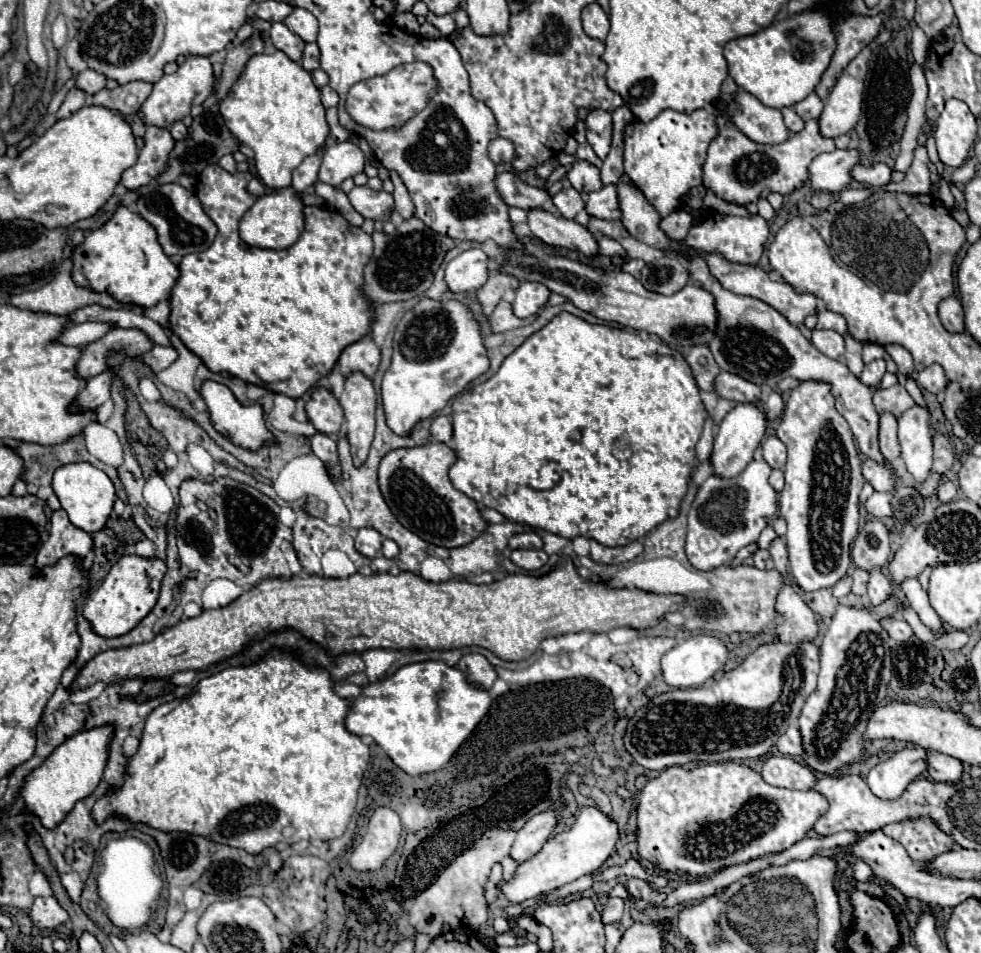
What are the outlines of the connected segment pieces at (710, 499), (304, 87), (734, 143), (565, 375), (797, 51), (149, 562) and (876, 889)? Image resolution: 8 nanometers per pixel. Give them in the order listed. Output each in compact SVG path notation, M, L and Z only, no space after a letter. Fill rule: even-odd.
M752 461L738 477L718 479L710 475L698 489L688 513L690 533L686 537L686 555L694 569L712 571L728 565L742 547L758 541L760 531L770 525L778 511L776 491L768 483L770 471L766 461Z
M282 51L254 55L234 83L232 93L220 103L220 113L238 141L254 151L256 171L270 189L290 187L290 173L302 159L316 155L330 135L326 111L320 101L320 91L312 83L312 75Z
M726 93L716 103L716 127L718 135L708 147L708 157L704 161L704 187L710 189L716 197L746 207L748 203L756 203L758 199L766 199L770 193L790 195L792 191L806 185L810 173L810 163L820 153L834 151L834 141L824 139L818 133L818 121L806 121L806 127L794 135L790 135L788 141L780 145L762 145L748 139L734 123L730 123L726 115L726 107L734 99L734 93Z
M560 313L538 333L528 337L512 355L508 355L494 377L490 377L480 385L474 385L472 391L458 395L452 403L452 417L454 417L452 425L454 425L454 443L456 443L458 461L450 467L450 481L458 491L466 493L470 499L474 499L484 507L492 507L500 511L506 519L550 531L566 539L574 539L582 535L606 547L620 547L636 541L638 537L644 537L652 527L660 525L664 519L678 515L680 501L688 489L688 481L692 473L690 467L696 461L694 445L702 435L702 427L708 417L708 411L700 399L700 389L694 381L694 375L690 375L690 367L686 367L684 356L656 335L645 334L645 339L642 339L639 333L631 329L606 324L590 324L570 313ZM616 439L630 441L632 457L628 461L610 461L610 449Z
M794 13L754 35L728 41L724 45L728 73L740 89L752 93L766 107L792 107L810 95L820 83L826 67L830 67L830 59L834 57L836 37L834 21L828 13Z
M138 555L120 557L112 565L102 585L82 607L82 615L90 623L92 631L100 637L118 637L128 633L134 625L138 625L156 605L164 571L166 571L166 565L160 559L144 559Z
M868 881L868 883L856 883L856 889L868 893L868 895L872 895L872 897L878 897L878 899L884 897L884 889L882 889L878 883L874 883L874 881Z

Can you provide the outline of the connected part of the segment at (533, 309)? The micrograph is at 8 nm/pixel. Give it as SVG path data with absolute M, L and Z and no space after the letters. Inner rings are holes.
M522 283L516 289L516 299L512 303L514 315L520 319L528 319L538 313L540 307L548 303L550 291L542 283Z

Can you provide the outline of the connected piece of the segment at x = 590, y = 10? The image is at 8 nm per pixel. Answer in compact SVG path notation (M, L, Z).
M592 3L582 11L582 25L584 25L586 35L590 35L592 39L598 39L598 41L604 41L608 35L608 29L610 29L608 17L598 3Z

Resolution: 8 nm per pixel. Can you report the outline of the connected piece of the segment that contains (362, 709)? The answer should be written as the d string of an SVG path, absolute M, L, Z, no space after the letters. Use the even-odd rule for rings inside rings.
M424 661L424 663L404 665L394 675L382 677L380 681L362 687L362 693L350 705L344 725L350 733L358 737L364 735L372 737L396 767L416 777L442 769L450 761L454 751L476 729L476 725L482 721L488 709L490 709L490 693L478 689L476 685L472 687L462 671L458 671L456 667L448 667L444 661Z

